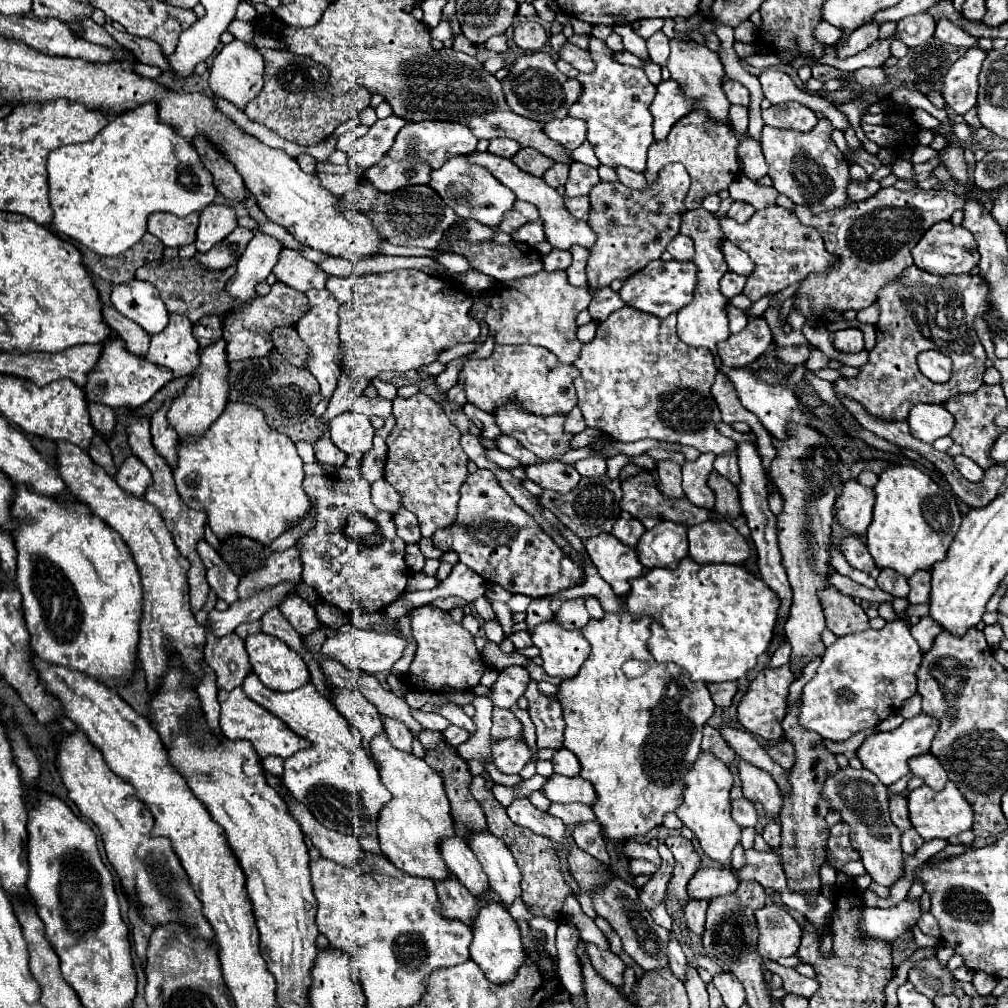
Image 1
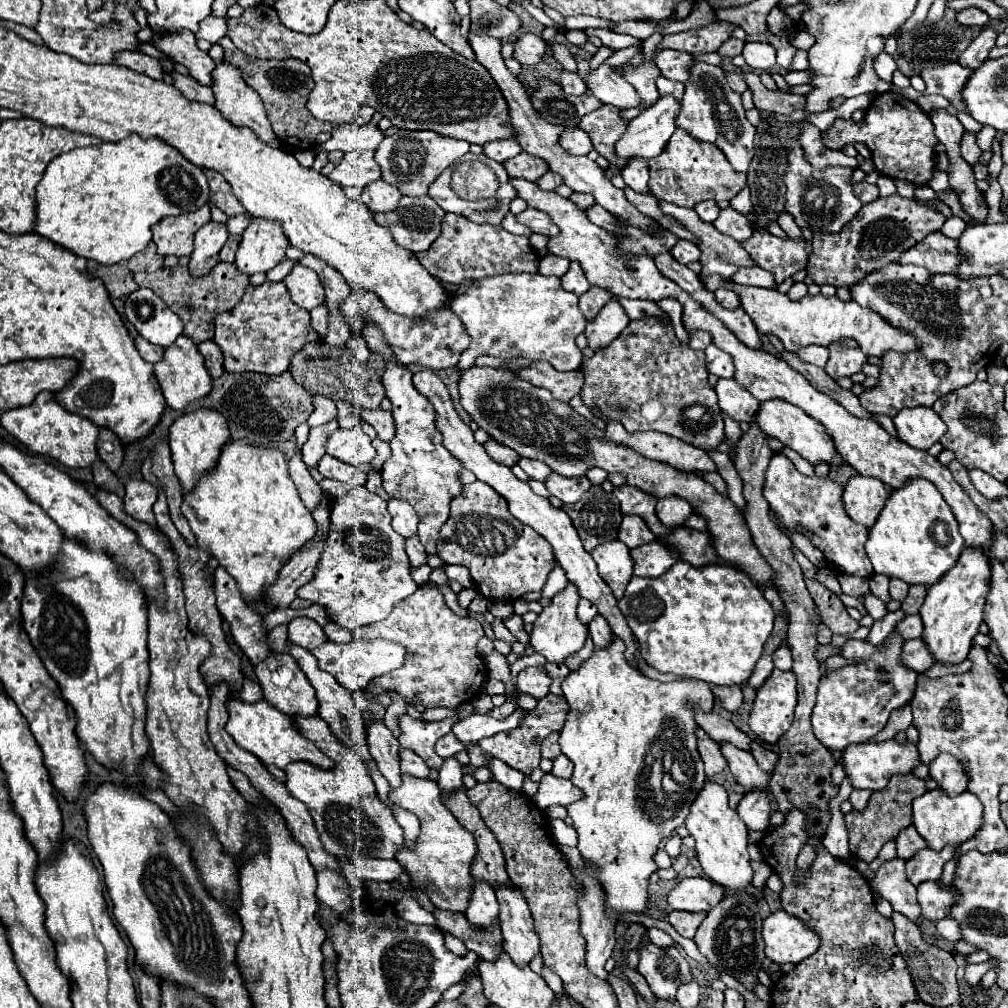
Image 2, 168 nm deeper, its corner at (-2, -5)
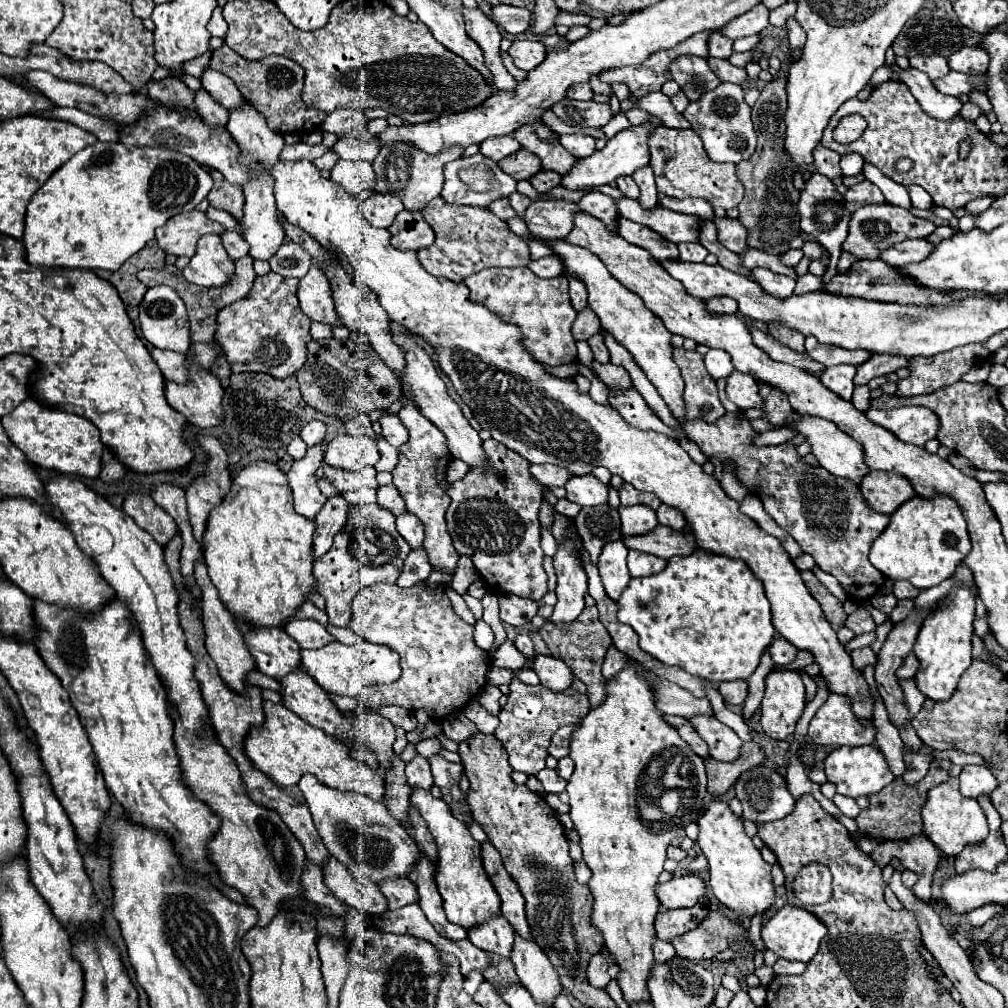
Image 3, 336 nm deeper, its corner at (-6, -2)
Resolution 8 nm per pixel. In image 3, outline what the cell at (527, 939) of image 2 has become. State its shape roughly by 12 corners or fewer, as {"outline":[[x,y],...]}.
{"outline":[[515,935],[511,961],[537,1003],[559,977],[537,941]]}

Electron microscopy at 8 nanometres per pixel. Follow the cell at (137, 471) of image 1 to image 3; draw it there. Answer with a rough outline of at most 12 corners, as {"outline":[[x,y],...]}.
{"outline":[[131,493],[123,511],[163,547],[177,525],[151,495]]}

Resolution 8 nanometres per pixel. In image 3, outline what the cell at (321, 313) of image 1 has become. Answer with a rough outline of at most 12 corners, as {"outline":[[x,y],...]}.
{"outline":[[313,419],[301,431],[303,441],[311,445],[323,441],[325,425]]}

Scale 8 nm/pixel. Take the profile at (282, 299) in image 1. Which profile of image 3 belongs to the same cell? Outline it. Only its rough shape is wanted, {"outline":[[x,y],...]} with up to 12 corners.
{"outline":[[255,277],[219,311],[231,371],[295,375],[311,319],[299,279]]}

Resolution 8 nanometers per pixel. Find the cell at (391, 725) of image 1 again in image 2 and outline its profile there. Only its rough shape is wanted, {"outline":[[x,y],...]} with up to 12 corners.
{"outline":[[401,750],[401,772],[429,776],[429,768],[413,750]]}

